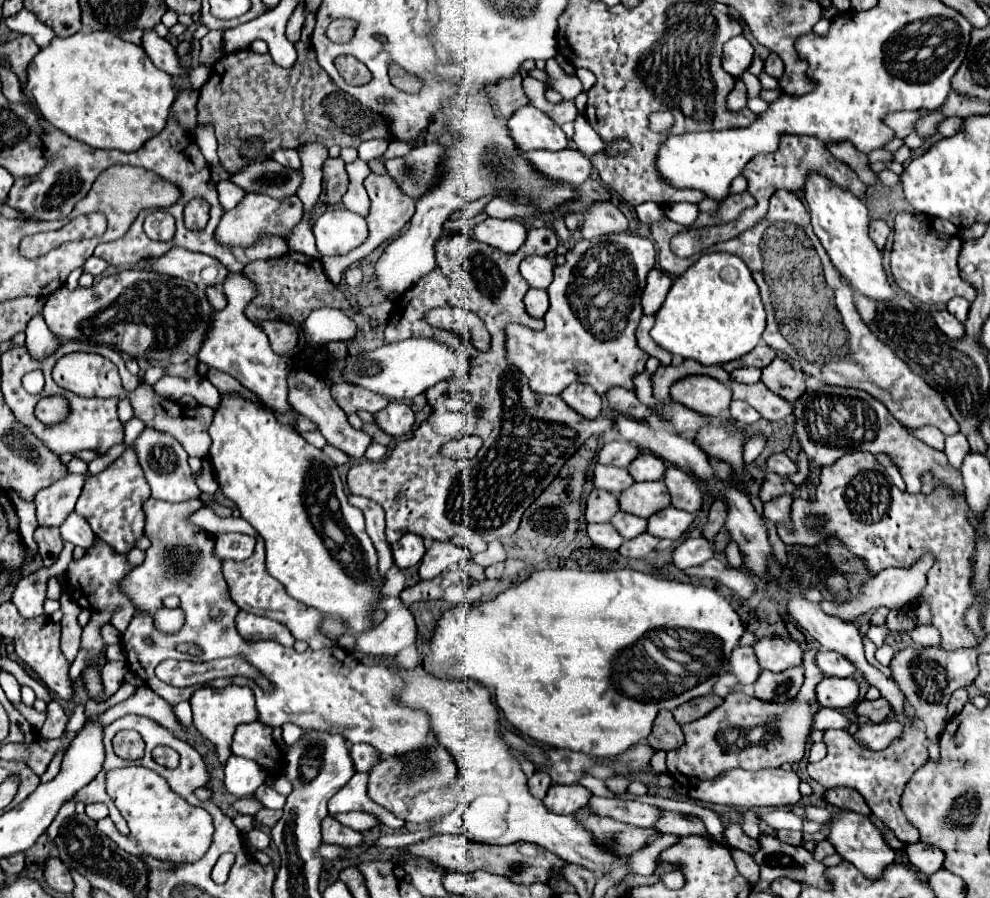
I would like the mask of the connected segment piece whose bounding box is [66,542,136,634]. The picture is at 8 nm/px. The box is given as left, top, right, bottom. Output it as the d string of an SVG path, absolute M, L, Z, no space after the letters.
M100 542L100 546L96 546L96 550L88 550L82 560L70 562L70 566L66 570L66 586L72 588L72 596L76 598L76 602L82 608L90 608L90 610L114 610L112 626L122 634L128 628L132 616L136 614L134 602L120 590L120 582L132 570L134 570L134 566L128 562L128 558L124 554L116 554L110 546Z

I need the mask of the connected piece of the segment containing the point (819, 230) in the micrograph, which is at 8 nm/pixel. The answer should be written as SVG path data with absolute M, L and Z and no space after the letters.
M812 174L804 188L804 198L812 216L812 226L822 246L826 248L836 270L848 280L852 288L872 300L894 300L896 292L890 286L884 266L882 252L876 248L874 240L868 236L868 210L860 198L830 184L826 178Z

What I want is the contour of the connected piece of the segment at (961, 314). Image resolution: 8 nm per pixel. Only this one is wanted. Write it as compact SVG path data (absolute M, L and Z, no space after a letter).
M952 298L948 302L948 312L954 314L958 318L958 322L966 322L968 310L970 310L970 302L964 300L964 298Z

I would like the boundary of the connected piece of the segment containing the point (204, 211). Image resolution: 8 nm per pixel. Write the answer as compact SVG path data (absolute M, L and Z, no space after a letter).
M204 198L192 200L184 210L184 224L188 230L204 230L204 226L210 220L210 204Z

